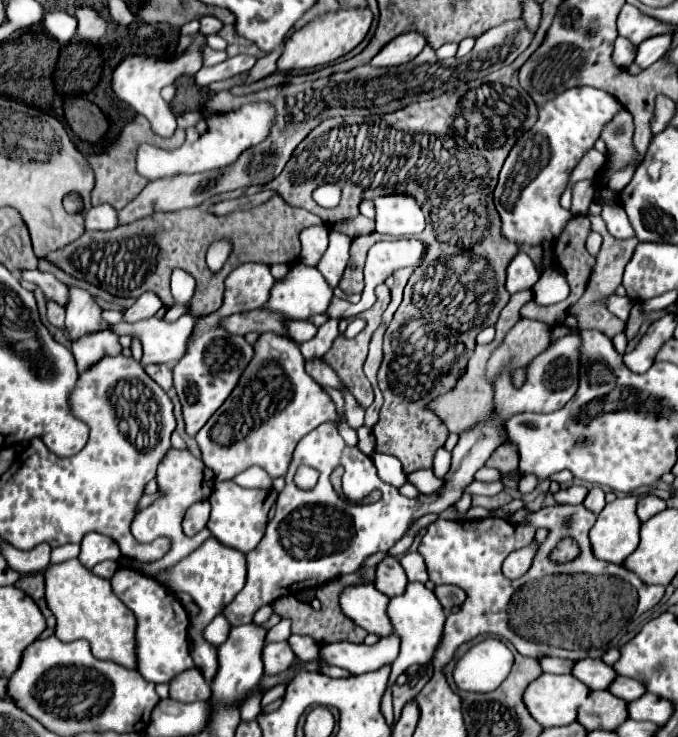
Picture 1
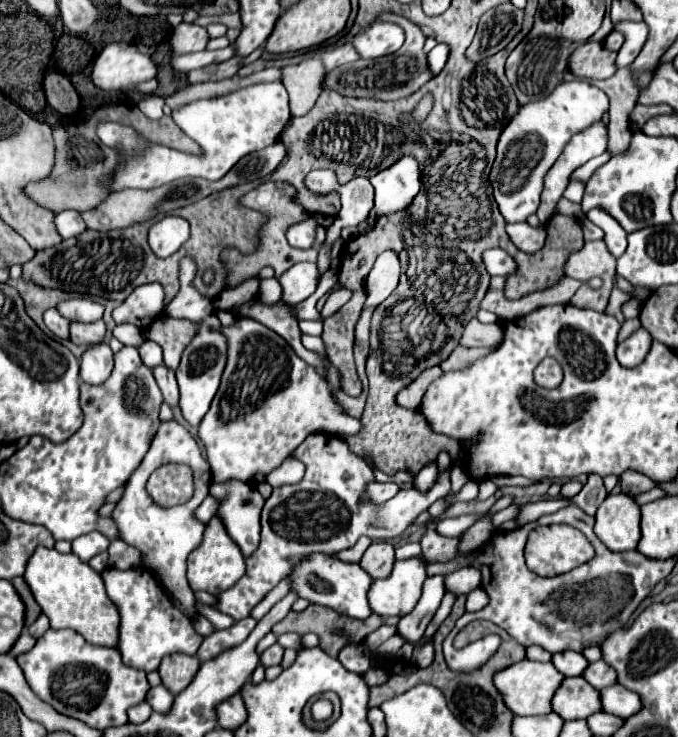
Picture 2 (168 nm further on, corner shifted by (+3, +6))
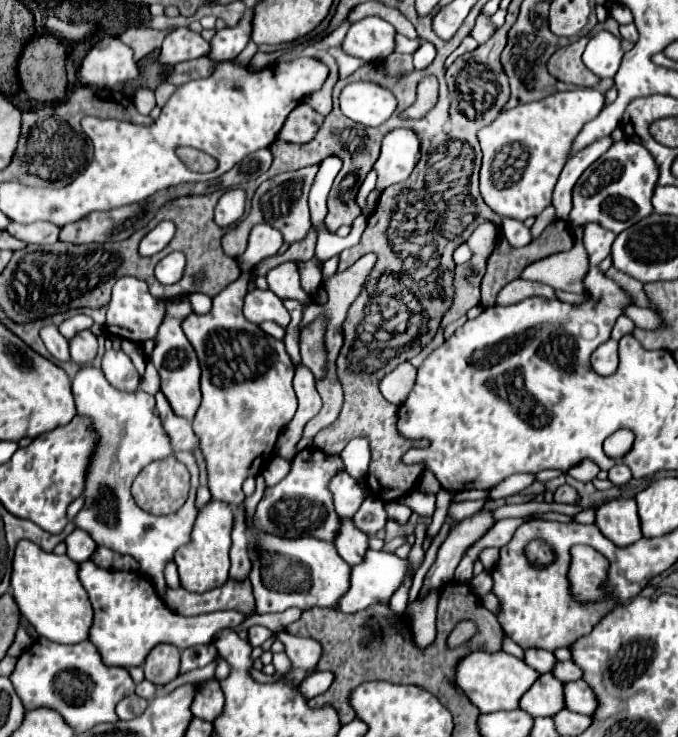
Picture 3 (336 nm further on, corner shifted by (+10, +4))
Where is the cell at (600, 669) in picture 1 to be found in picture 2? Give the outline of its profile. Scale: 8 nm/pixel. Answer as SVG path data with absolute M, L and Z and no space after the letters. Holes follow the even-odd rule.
M561 651L561 653L553 653L551 663L555 665L557 671L561 671L565 677L575 677L581 675L581 671L585 671L585 667L589 665L587 659L577 653L577 651Z

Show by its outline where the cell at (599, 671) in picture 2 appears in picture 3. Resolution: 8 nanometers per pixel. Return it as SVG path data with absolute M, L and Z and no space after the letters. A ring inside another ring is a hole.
M558 661L554 667L554 677L558 677L560 681L578 681L582 679L582 669L578 669L578 665L574 665L572 661Z

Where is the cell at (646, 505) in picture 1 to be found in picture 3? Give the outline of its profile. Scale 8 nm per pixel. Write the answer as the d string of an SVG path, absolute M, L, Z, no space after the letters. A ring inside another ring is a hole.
M614 465L614 467L608 471L608 479L610 479L616 487L620 487L620 485L630 483L632 473L630 473L630 469L628 469L626 465Z

